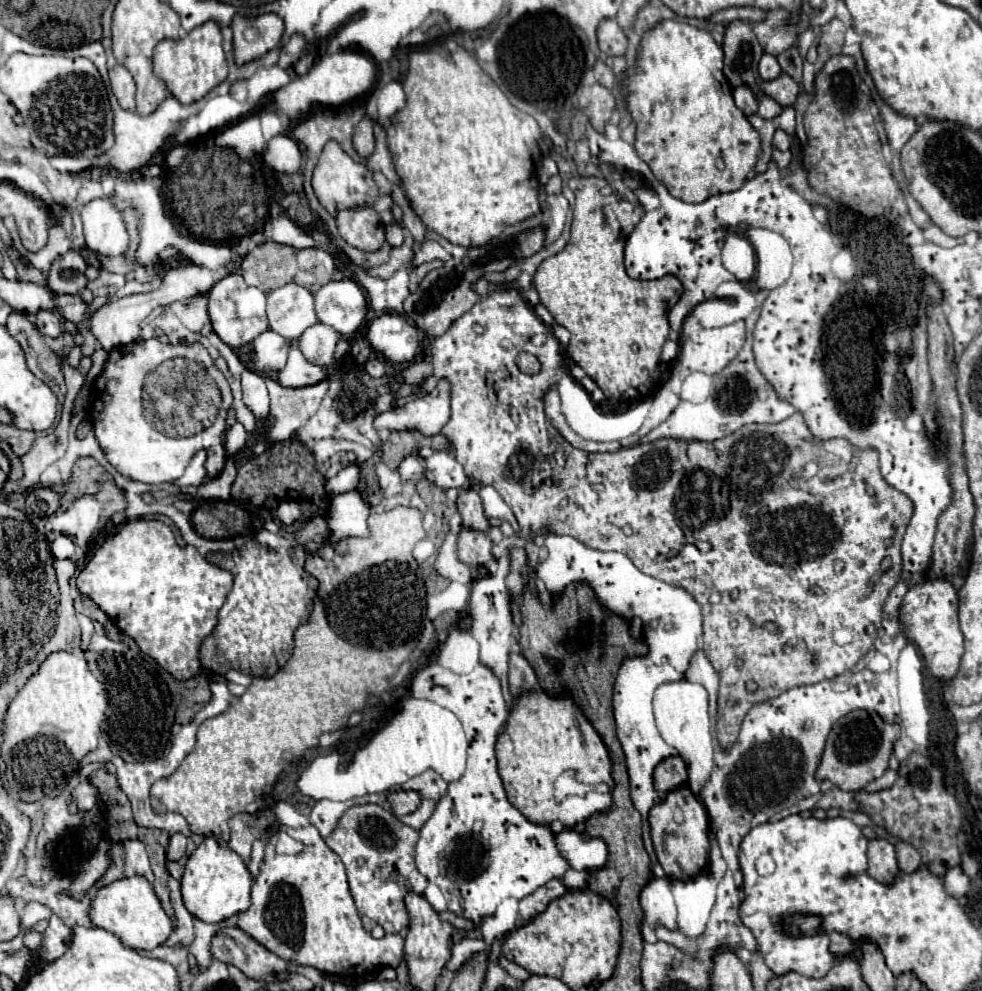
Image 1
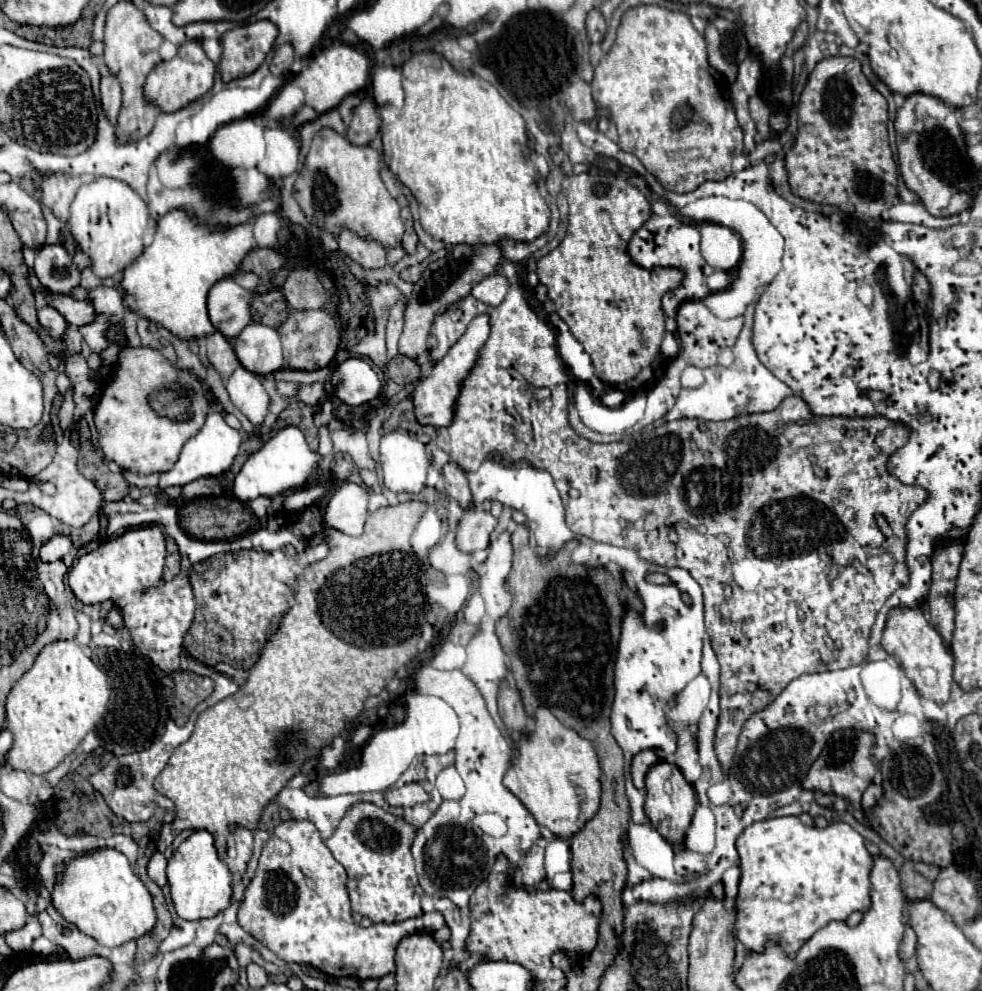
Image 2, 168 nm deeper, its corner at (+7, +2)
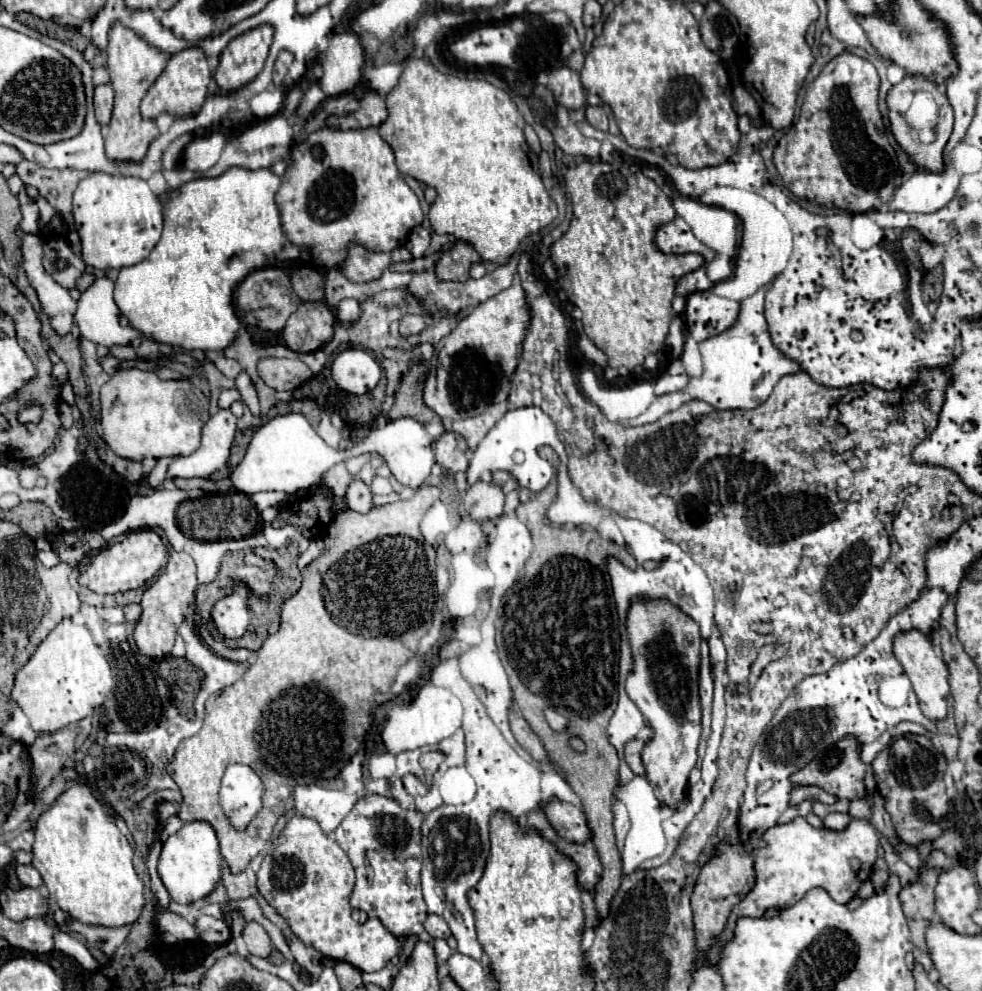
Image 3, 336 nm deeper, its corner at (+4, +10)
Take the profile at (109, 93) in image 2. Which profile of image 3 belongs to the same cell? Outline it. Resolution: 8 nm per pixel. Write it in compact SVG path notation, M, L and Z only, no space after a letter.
M99 85L93 93L93 105L95 105L95 117L103 129L107 129L111 111L113 111L113 89L111 85Z

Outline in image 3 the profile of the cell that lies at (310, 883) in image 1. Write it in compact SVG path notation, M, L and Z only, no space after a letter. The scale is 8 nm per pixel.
M293 815L281 839L275 841L267 861L257 871L259 893L289 921L291 931L325 957L351 963L359 971L379 971L389 959L401 953L403 945L383 929L379 919L357 923L351 915L349 895L355 885L355 871L345 851L333 837L325 835L315 819Z

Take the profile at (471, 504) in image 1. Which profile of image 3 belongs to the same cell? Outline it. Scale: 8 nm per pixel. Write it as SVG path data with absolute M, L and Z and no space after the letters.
M443 433L433 445L435 459L439 465L443 465L451 473L467 471L469 459L467 459L467 443L457 433Z

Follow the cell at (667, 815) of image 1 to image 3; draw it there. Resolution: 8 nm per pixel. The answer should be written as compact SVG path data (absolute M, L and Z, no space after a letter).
M639 599L633 601L627 611L627 637L633 653L633 669L627 675L627 695L637 705L637 709L647 719L653 729L653 737L645 743L641 751L641 759L645 765L647 779L655 789L661 805L679 807L685 799L687 777L697 763L697 745L701 737L701 701L699 701L699 625L683 613L679 607L669 603L667 599Z

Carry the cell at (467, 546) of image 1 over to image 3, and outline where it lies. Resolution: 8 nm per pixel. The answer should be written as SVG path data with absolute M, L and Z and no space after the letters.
M493 481L473 483L463 497L463 505L475 521L499 517L503 513L503 503L505 503L505 493Z

